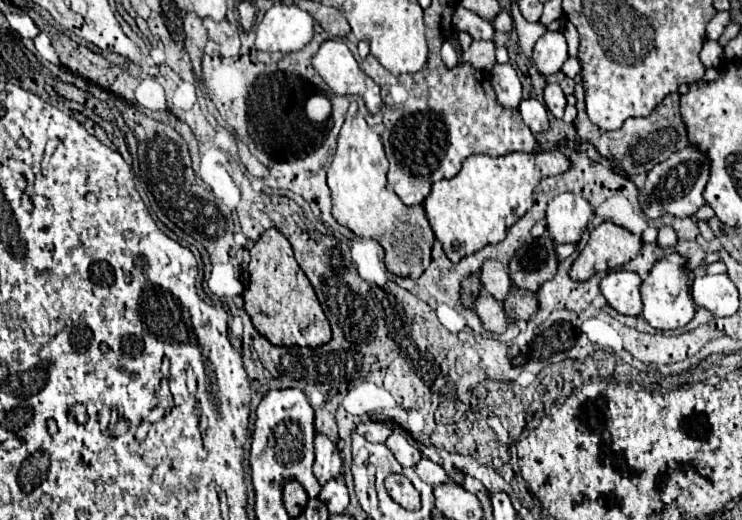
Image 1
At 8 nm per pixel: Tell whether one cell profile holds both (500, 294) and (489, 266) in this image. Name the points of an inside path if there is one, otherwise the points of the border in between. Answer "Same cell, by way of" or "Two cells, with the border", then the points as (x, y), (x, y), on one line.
Same cell, by way of (497, 280)

